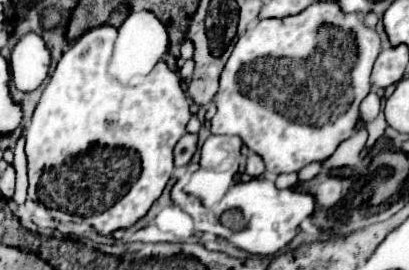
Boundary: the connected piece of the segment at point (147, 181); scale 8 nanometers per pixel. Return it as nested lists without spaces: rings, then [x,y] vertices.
[[[103,24],[85,32],[67,52],[63,52],[41,94],[31,124],[25,130],[27,194],[33,201],[37,200],[37,184],[45,168],[65,164],[69,156],[85,152],[93,142],[121,144],[125,148],[133,148],[141,156],[141,180],[137,180],[137,184],[133,184],[133,188],[113,204],[109,212],[89,216],[87,220],[103,236],[109,236],[119,228],[133,226],[161,196],[173,174],[173,146],[185,134],[185,126],[191,118],[191,100],[183,90],[183,82],[177,72],[165,64],[165,60],[161,60],[161,64],[157,64],[139,86],[125,86],[109,76],[107,60],[113,54],[113,40],[117,40],[117,28]]]

